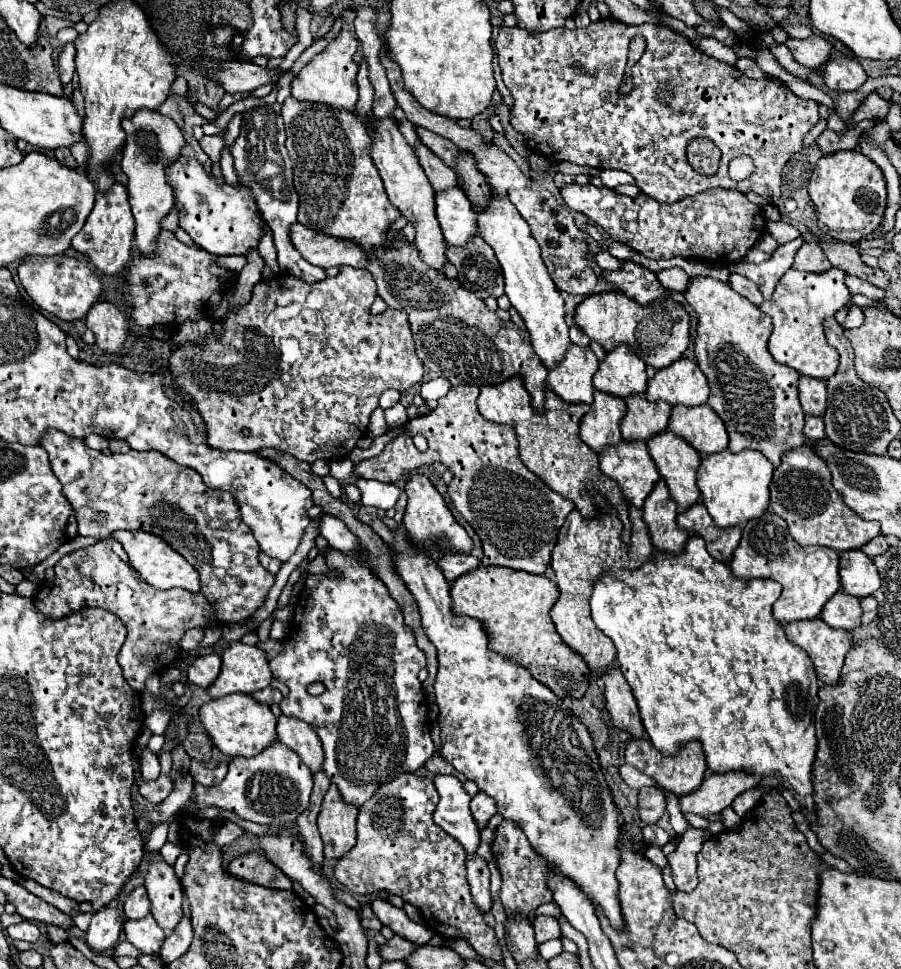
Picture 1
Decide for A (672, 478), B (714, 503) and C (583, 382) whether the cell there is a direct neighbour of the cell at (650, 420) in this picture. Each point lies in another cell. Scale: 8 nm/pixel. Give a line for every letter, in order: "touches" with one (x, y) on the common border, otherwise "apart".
A: touches (656, 434)
B: apart
C: apart

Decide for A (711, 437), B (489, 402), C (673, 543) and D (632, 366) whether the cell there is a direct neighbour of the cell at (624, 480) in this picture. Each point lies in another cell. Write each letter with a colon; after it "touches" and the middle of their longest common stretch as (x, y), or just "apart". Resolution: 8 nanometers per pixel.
A: apart
B: touches (613, 480)
C: touches (650, 492)
D: apart

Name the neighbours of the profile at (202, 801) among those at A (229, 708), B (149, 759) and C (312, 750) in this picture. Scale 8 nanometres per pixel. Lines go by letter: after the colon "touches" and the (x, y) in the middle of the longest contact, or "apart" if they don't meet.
A: touches (252, 756)
B: apart
C: touches (297, 754)

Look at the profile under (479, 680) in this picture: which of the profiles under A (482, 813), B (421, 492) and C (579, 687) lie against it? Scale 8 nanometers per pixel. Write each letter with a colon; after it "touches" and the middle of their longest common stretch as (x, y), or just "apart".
A: touches (491, 798)
B: touches (408, 537)
C: touches (497, 652)

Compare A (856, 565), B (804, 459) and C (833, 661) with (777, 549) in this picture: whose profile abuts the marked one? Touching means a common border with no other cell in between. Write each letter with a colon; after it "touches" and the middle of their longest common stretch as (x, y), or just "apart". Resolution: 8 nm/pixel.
A: touches (838, 571)
B: touches (793, 538)
C: touches (801, 619)

